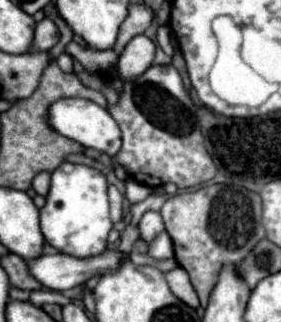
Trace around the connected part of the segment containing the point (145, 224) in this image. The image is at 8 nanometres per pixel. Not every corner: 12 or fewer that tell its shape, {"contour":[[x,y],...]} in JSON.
{"contour":[[147,211],[139,221],[139,239],[151,243],[165,231],[163,217]]}

